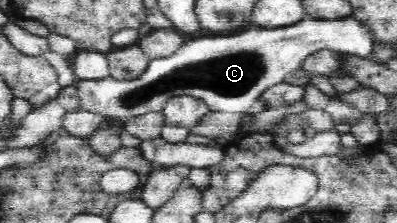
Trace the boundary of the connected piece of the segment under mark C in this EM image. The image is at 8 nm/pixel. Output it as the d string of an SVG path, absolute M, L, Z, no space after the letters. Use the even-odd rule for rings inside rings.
M306 17L299 23L287 27L252 28L234 36L204 36L198 40L186 41L170 56L149 61L144 72L140 76L133 77L132 80L116 80L115 77L106 76L102 79L76 80L74 86L80 100L80 108L94 114L101 114L103 117L118 118L122 124L141 114L161 112L164 104L176 96L192 96L202 100L211 111L234 113L240 116L268 88L284 82L284 77L290 72L301 70L306 56L318 50L328 49L368 58L373 53L373 43L372 33L368 31L368 27L364 27L354 17L332 20Z

